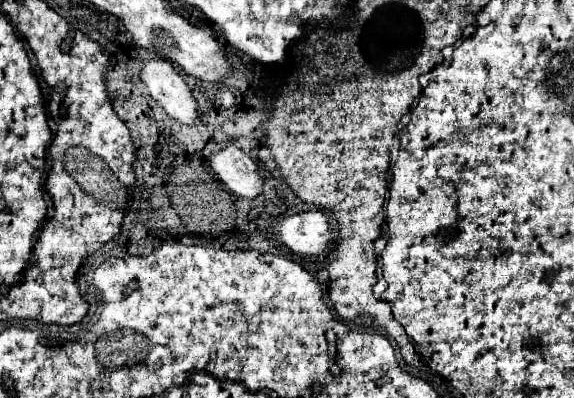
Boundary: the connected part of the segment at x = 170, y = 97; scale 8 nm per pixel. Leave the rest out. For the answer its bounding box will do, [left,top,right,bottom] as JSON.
[140,59,198,125]

